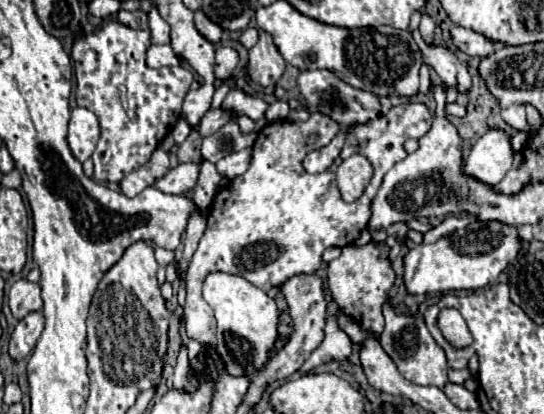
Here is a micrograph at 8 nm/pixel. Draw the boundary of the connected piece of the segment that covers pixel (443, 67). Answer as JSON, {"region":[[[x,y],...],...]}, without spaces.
{"region":[[[419,30],[413,32],[413,38],[415,38],[425,62],[435,68],[435,72],[439,74],[439,78],[443,80],[443,84],[447,88],[453,86],[459,92],[467,92],[471,88],[471,76],[467,72],[467,66],[461,64],[447,46],[437,46],[437,44],[425,42],[423,36],[419,34]]]}

